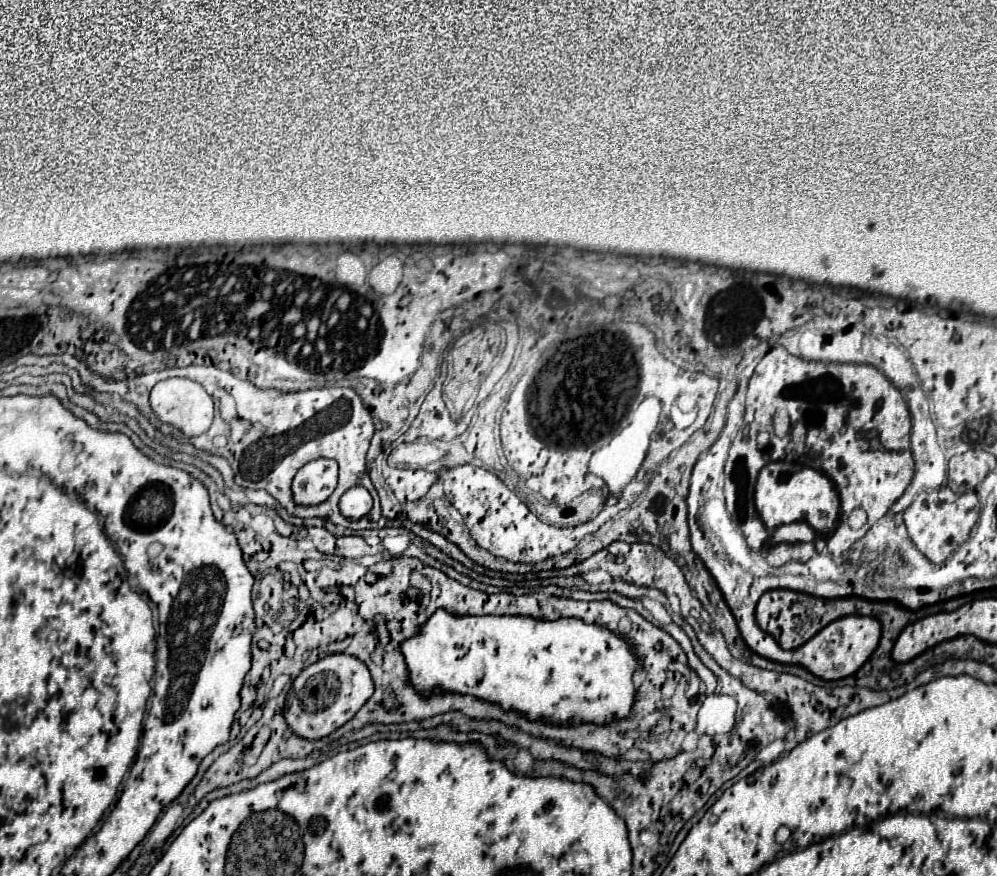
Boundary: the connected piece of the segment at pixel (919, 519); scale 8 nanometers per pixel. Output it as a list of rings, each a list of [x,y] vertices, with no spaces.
[[[927,491],[917,495],[917,499],[903,511],[903,523],[909,531],[911,541],[915,547],[933,563],[943,563],[961,539],[969,535],[973,529],[973,523],[977,523],[979,515],[979,499],[975,493],[963,493],[957,497],[955,503],[941,503],[937,499],[937,491]]]

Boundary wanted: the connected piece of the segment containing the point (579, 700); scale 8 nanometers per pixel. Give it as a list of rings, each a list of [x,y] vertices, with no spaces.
[[[437,609],[421,627],[419,635],[401,643],[401,651],[409,665],[411,683],[423,695],[429,695],[429,691],[433,691],[433,687],[439,685],[445,687],[445,691],[457,691],[463,695],[481,695],[481,699],[501,699],[505,707],[517,707],[517,711],[525,711],[529,719],[537,719],[537,715],[549,715],[549,719],[569,719],[569,715],[577,715],[577,719],[593,719],[593,723],[601,723],[601,719],[609,719],[609,715],[625,715],[625,711],[629,711],[629,707],[633,705],[633,691],[635,691],[633,673],[637,671],[637,659],[633,659],[633,651],[625,647],[623,639],[617,639],[617,635],[613,635],[611,631],[605,631],[605,627],[581,623],[581,619],[557,619],[553,623],[537,623],[535,619],[525,617],[497,617],[497,615],[485,615],[485,617],[465,615],[457,619],[455,615]]]

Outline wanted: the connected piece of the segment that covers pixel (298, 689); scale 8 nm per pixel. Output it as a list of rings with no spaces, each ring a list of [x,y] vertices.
[[[333,653],[309,665],[293,681],[285,703],[285,719],[293,733],[305,739],[321,739],[345,725],[373,695],[375,685],[367,665],[347,653]]]

